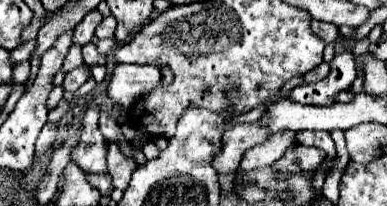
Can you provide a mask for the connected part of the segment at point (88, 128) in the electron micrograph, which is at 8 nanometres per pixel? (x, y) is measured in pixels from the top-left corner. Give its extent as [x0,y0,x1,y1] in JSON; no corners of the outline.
[71,100,107,174]

